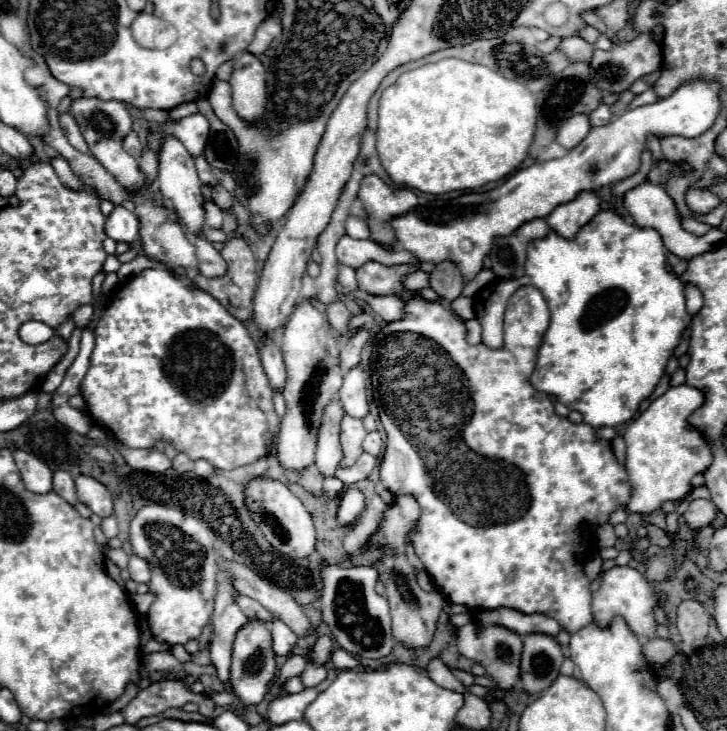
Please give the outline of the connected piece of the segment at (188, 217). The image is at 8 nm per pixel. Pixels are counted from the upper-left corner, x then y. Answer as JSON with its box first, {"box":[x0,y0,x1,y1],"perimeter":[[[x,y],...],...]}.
{"box":[157,135,205,235],"perimeter":[[[165,135],[159,147],[159,177],[157,177],[161,195],[165,199],[171,201],[171,205],[175,207],[175,211],[181,215],[181,219],[185,221],[185,225],[189,227],[189,231],[193,231],[193,235],[201,233],[205,229],[205,211],[203,211],[203,195],[201,195],[201,181],[197,177],[195,171],[195,163],[193,157],[189,155],[189,151],[185,149],[185,145],[173,137],[173,135]]]}

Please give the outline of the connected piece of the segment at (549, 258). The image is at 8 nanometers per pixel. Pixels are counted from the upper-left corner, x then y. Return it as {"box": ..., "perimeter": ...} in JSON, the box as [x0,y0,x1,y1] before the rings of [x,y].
{"box":[473,211,691,427],"perimeter":[[[599,211],[575,239],[565,239],[551,231],[543,239],[527,245],[525,273],[519,279],[497,279],[473,297],[475,317],[483,327],[483,343],[489,349],[503,347],[503,313],[509,297],[523,285],[537,287],[551,311],[551,323],[539,347],[537,367],[531,383],[537,391],[555,395],[571,411],[579,411],[591,427],[615,427],[631,421],[639,403],[647,399],[665,373],[667,361],[689,327],[691,317],[685,311],[683,283],[667,271],[665,245],[655,229],[625,223],[615,211]]]}

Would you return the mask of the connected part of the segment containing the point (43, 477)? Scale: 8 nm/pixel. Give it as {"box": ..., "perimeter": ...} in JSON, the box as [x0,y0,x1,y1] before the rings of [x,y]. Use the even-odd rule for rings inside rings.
{"box":[13,451,53,493],"perimeter":[[[15,451],[13,453],[17,469],[23,477],[23,483],[29,491],[33,493],[47,493],[51,491],[51,479],[53,479],[53,471],[35,455],[29,455],[25,451]]]}

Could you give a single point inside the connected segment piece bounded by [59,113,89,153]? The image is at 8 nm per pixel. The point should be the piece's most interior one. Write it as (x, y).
(68, 124)

